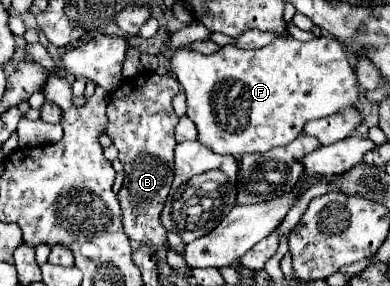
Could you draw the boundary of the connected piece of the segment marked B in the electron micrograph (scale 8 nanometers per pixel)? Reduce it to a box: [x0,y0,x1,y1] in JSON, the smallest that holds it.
[107,71,179,249]

